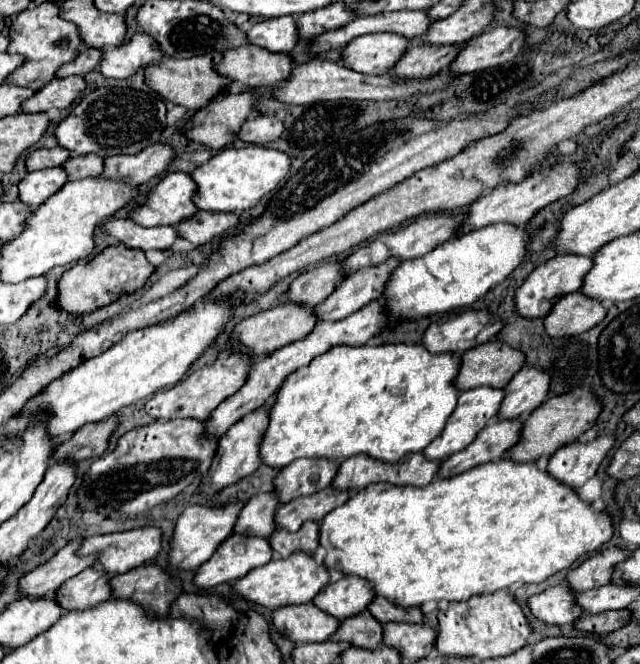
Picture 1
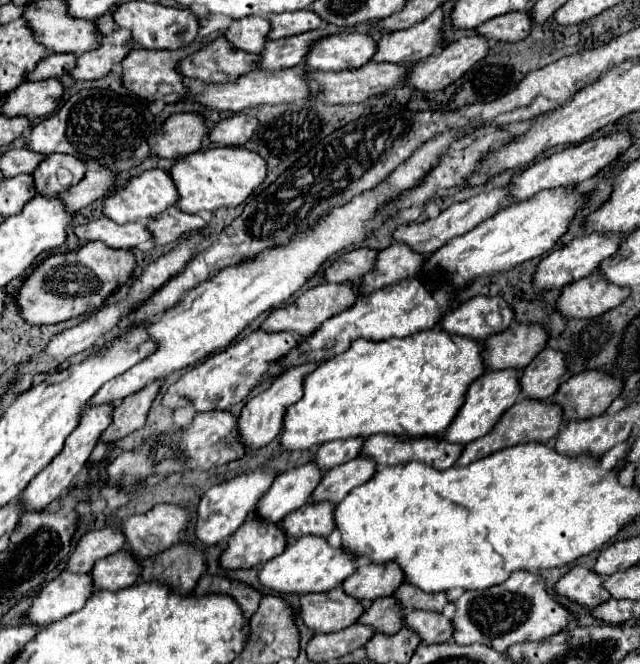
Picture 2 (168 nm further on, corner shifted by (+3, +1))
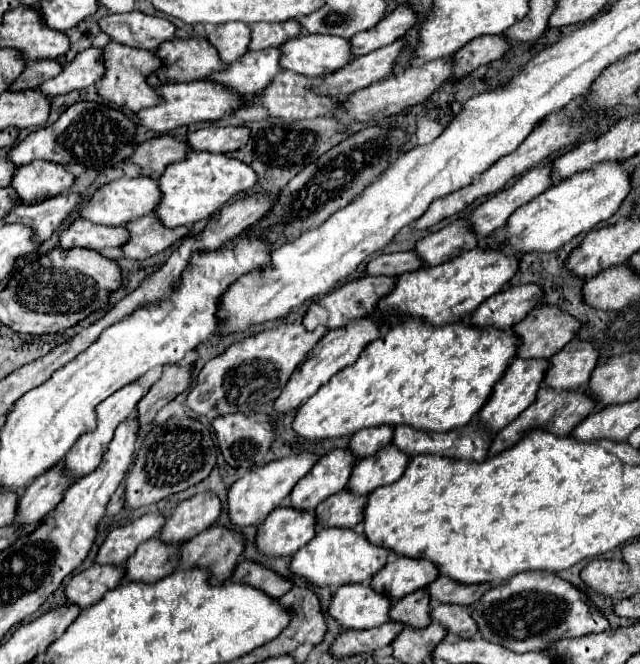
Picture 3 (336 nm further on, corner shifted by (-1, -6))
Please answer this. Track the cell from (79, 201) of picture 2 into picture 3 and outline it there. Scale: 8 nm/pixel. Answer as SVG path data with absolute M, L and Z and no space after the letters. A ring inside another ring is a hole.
M75 193L57 195L35 205L19 203L3 217L3 223L23 223L35 231L33 239L43 243L53 235L53 231L67 219L69 211L79 203L81 203L81 195Z

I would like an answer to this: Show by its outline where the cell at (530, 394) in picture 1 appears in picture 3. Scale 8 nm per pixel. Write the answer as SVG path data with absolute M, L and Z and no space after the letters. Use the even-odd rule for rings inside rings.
M573 339L563 347L563 351L551 357L551 369L547 371L543 383L559 391L583 389L589 383L597 359L599 351L589 341Z

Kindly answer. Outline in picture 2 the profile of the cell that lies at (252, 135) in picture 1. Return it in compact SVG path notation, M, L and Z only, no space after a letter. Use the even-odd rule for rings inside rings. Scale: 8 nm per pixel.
M235 114L227 120L221 120L209 132L209 140L223 146L243 146L259 128L259 120L247 114Z

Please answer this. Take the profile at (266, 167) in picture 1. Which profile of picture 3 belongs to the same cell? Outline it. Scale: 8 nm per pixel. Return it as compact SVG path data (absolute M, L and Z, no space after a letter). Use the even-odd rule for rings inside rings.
M189 151L183 161L171 163L165 173L159 177L159 191L161 199L155 205L153 213L165 227L179 227L179 225L193 225L201 219L209 219L215 211L219 211L233 195L251 189L257 183L255 171L245 163L231 159L227 155L215 153L199 153Z

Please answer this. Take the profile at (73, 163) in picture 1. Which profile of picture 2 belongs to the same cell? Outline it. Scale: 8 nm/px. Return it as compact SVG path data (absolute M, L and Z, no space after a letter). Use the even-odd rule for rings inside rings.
M67 154L47 156L33 174L35 188L39 194L53 196L81 182L85 172L87 172L87 164L77 160L75 156L67 156Z

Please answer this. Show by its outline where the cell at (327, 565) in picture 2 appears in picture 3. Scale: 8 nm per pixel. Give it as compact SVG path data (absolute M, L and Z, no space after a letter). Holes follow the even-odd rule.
M327 527L321 529L305 547L301 547L291 561L291 571L305 577L319 587L339 587L343 583L367 583L379 567L383 567L393 551L371 545L365 535L357 535L353 529Z

